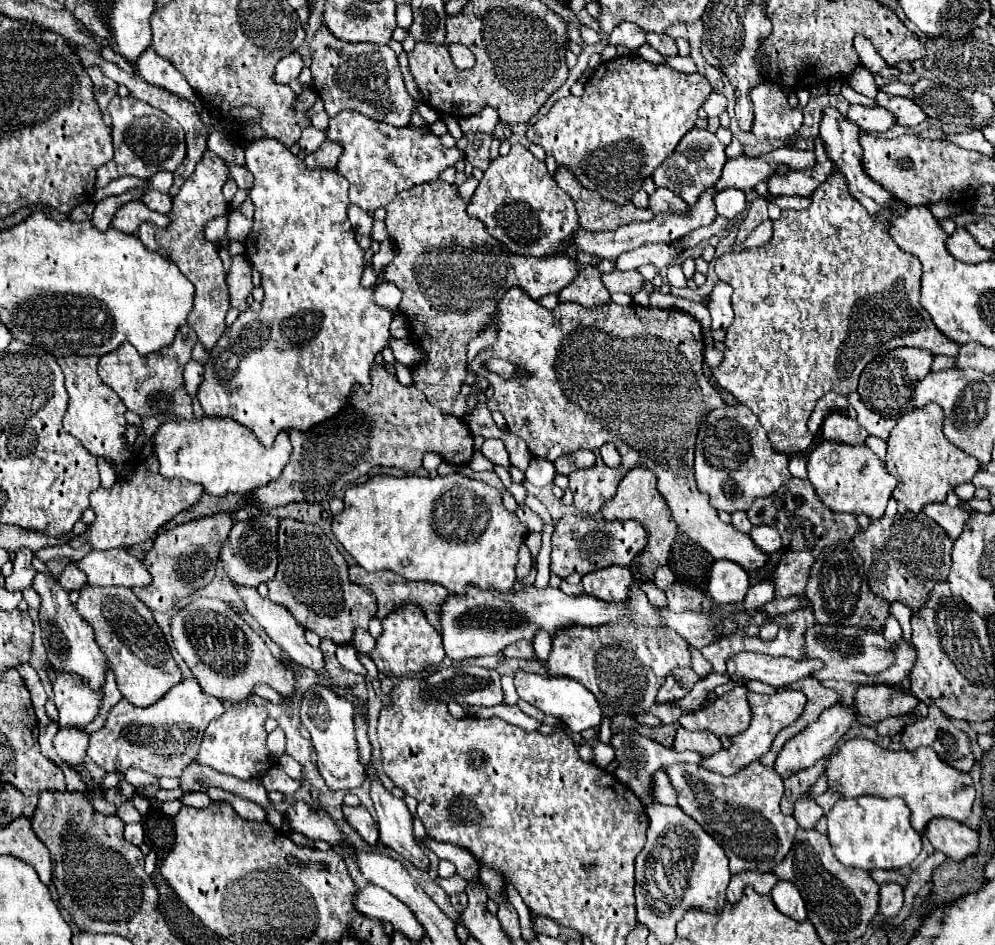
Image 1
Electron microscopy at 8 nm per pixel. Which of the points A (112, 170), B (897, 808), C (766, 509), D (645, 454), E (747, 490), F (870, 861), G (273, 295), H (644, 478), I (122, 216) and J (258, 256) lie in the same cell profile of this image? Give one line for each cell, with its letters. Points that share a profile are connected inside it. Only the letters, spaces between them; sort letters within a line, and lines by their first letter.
A
B F
C
D
E
G J
H
I

